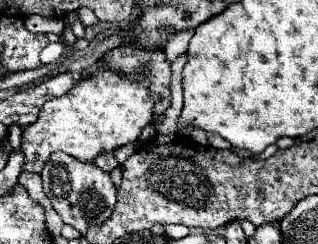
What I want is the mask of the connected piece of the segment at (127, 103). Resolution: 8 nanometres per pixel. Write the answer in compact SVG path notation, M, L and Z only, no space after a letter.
M101 60L95 64L101 64L101 68L97 68L93 76L81 80L71 92L47 100L37 122L25 126L21 148L27 162L23 170L41 172L45 160L55 150L63 150L69 156L85 162L95 160L101 152L111 152L123 144L135 142L141 128L151 124L153 100L149 92L149 76L125 76L119 70L107 68Z

